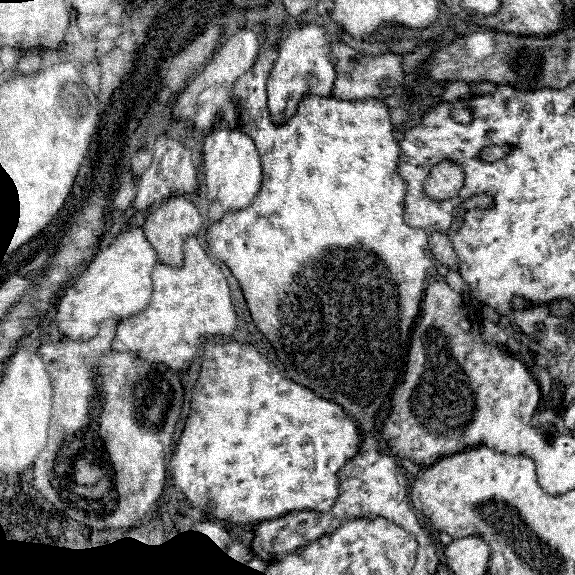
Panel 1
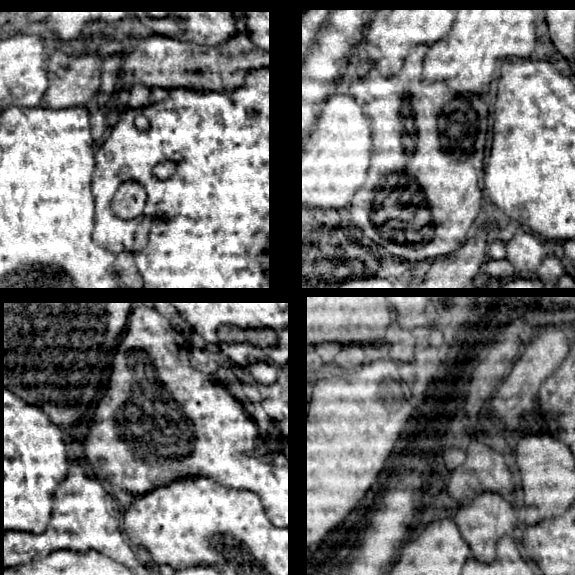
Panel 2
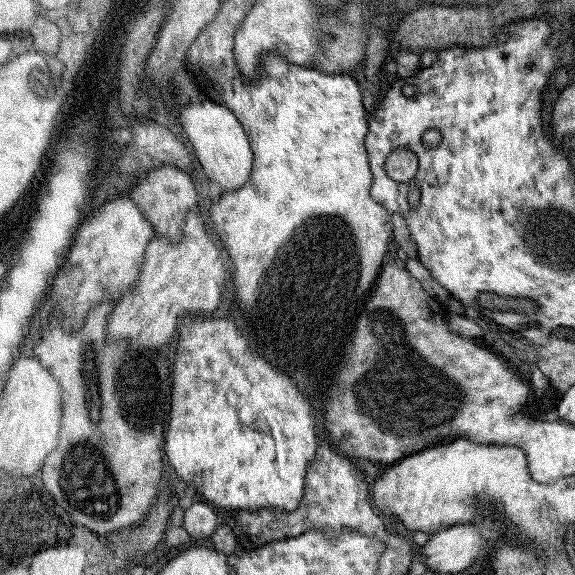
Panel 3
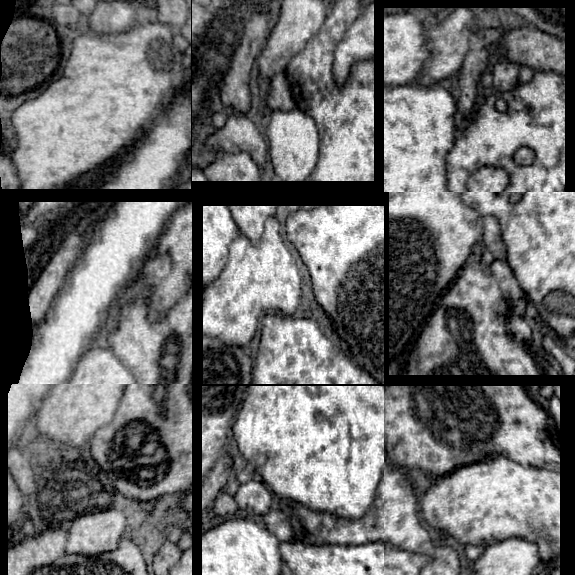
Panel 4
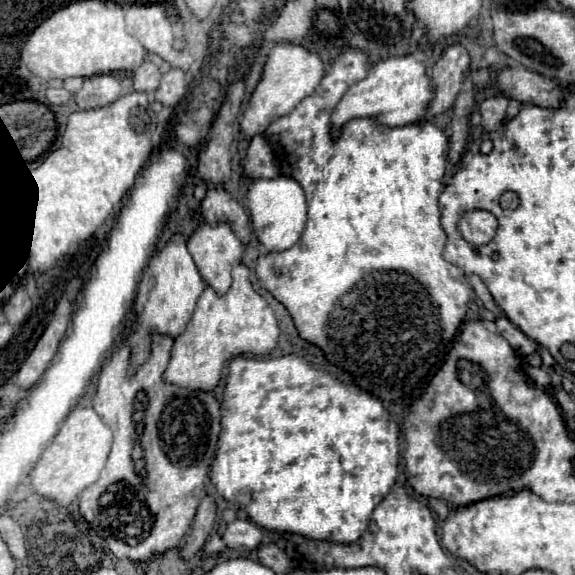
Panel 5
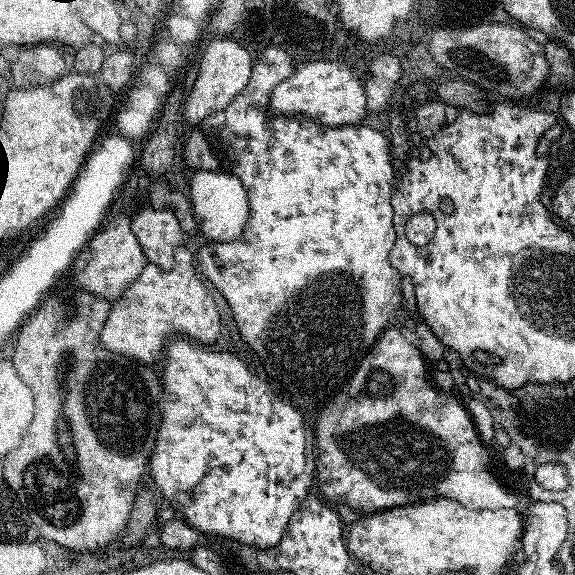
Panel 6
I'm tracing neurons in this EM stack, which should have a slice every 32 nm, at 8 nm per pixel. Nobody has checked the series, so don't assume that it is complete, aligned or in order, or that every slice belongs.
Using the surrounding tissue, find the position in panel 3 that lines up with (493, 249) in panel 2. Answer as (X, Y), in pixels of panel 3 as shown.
(172, 518)

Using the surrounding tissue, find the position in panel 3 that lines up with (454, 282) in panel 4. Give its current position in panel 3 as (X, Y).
(375, 282)

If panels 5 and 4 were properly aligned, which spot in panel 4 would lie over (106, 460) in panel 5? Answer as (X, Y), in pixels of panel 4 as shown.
(121, 400)

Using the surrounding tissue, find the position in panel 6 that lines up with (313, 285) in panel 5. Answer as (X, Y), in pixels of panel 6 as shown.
(254, 287)

